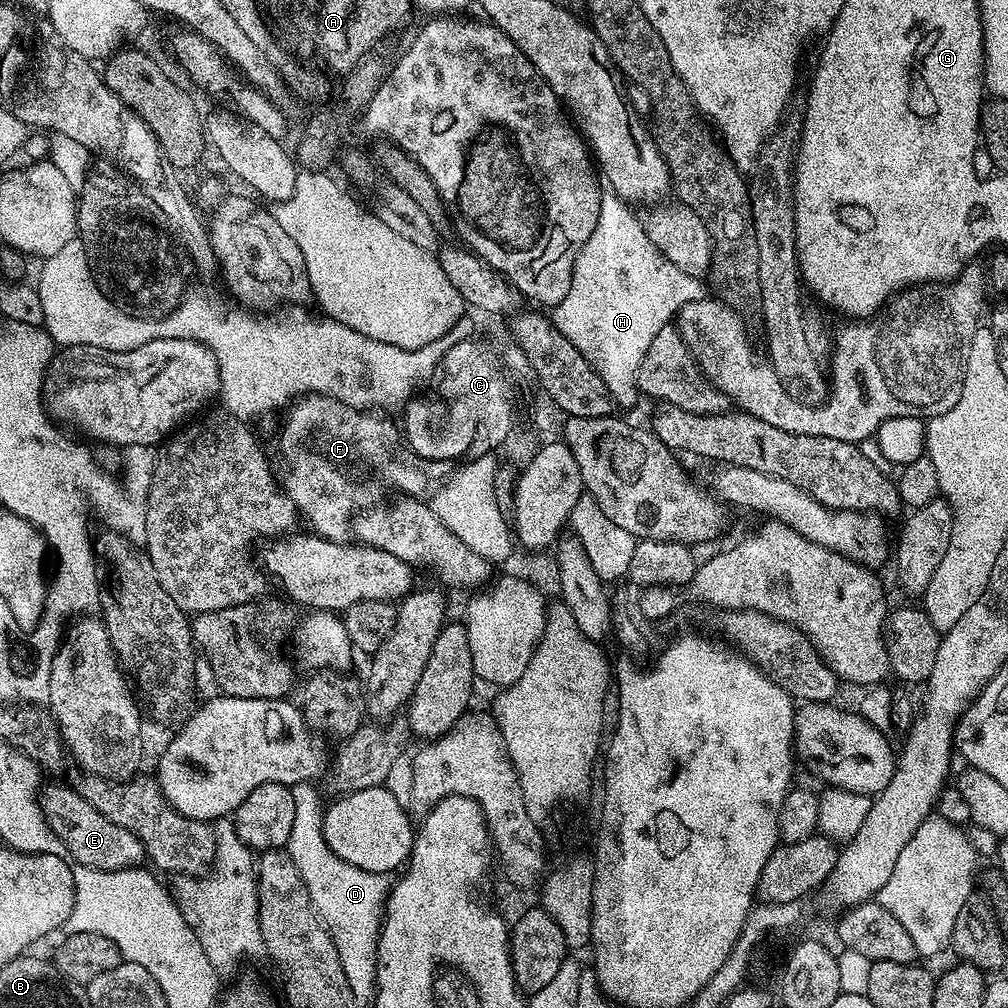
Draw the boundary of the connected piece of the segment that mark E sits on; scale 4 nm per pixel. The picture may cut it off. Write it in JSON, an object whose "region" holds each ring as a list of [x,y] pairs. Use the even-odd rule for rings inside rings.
{"region":[[[67,783],[48,784],[39,793],[40,809],[50,830],[66,846],[67,859],[72,864],[90,866],[94,870],[122,870],[143,865],[146,860],[142,842],[122,826],[106,818],[82,798]]]}

